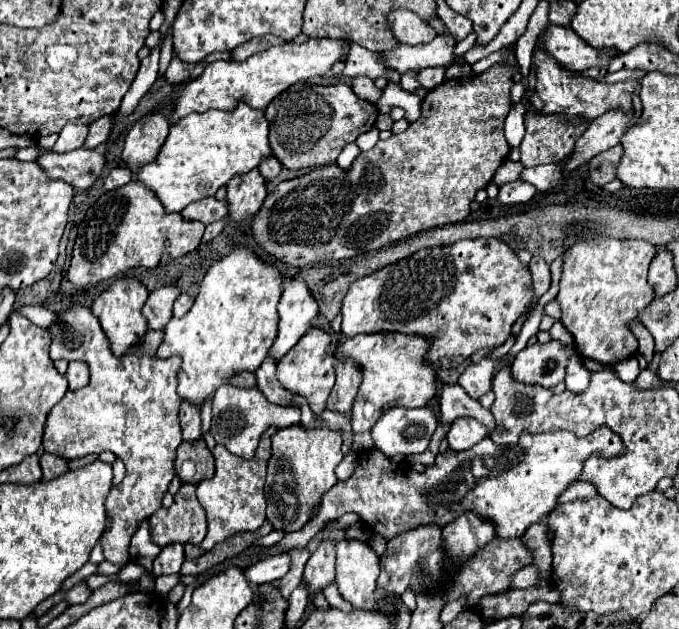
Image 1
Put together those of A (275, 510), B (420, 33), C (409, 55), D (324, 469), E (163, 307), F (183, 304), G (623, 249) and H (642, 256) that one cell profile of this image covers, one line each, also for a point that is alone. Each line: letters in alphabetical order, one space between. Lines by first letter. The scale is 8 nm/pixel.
A D
B
C
E
F
G H

